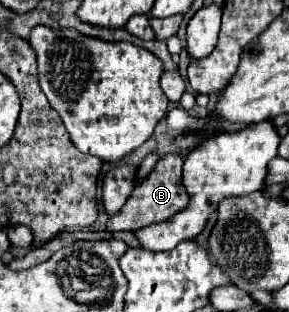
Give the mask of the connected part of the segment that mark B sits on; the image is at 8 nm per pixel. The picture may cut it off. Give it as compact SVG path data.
M178 153L164 155L156 163L152 173L138 183L138 187L134 189L134 193L130 195L122 211L106 223L106 229L108 231L138 231L146 225L162 223L170 219L172 215L176 215L176 211L184 211L184 207L190 203L190 195L186 187L182 187L182 163L184 163L184 157Z

